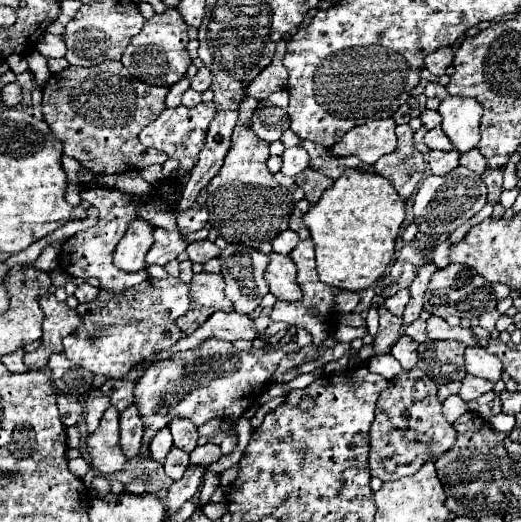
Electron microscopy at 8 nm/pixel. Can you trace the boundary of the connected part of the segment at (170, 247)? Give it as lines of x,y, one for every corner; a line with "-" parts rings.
157,228
153,232
153,246
147,252
147,264
161,264
165,266
167,262
175,260
179,252
183,252
187,248
187,242
183,238
181,232
169,232
163,228

